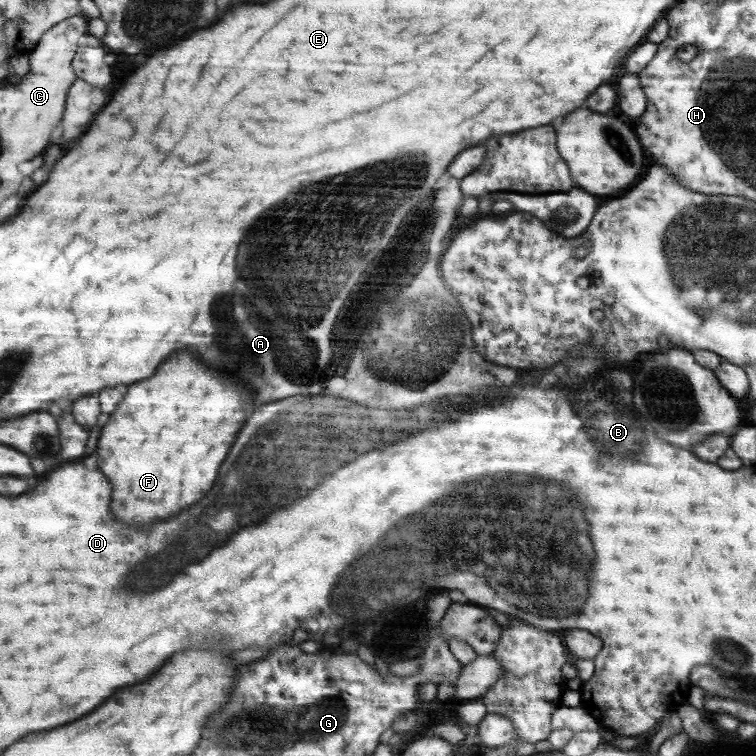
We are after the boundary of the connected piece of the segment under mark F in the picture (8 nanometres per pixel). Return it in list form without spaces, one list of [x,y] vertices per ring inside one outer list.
[[[188,352],[172,354],[172,358],[164,362],[164,372],[156,370],[154,378],[132,384],[98,442],[100,468],[108,478],[112,478],[112,486],[116,486],[116,498],[112,504],[116,506],[116,518],[120,518],[124,526],[148,528],[162,518],[176,516],[180,510],[204,498],[206,492],[212,490],[218,478],[218,468],[226,460],[250,408],[252,396],[248,390],[220,378]]]

